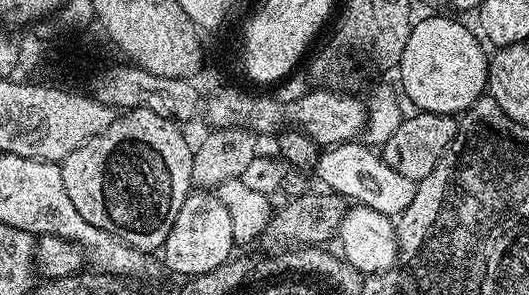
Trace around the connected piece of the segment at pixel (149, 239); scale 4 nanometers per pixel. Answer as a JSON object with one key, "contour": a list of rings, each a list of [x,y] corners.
{"contour":[[[150,106],[120,113],[104,134],[63,158],[61,180],[65,180],[65,192],[69,192],[73,208],[93,228],[118,234],[133,248],[162,251],[181,204],[193,190],[193,146],[178,128],[172,119],[159,116]]]}

